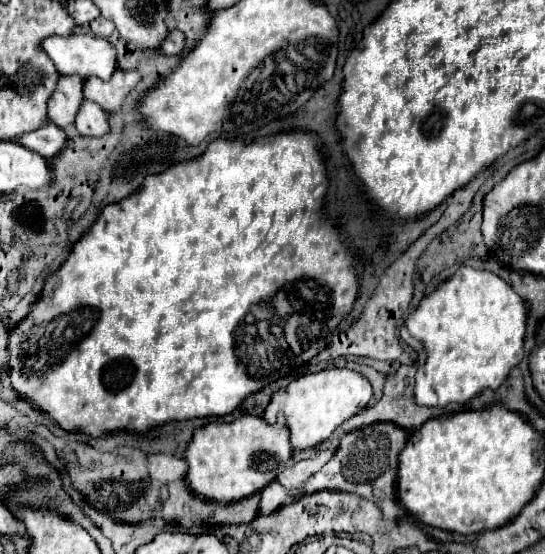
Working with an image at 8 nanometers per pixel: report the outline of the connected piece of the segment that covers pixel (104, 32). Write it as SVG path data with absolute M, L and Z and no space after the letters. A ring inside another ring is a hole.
M99 16L99 18L97 18L97 22L91 22L89 26L91 26L91 32L93 32L95 36L101 36L101 38L109 36L109 34L115 30L115 24L113 24L113 20L109 20L109 18L103 18L103 16Z

